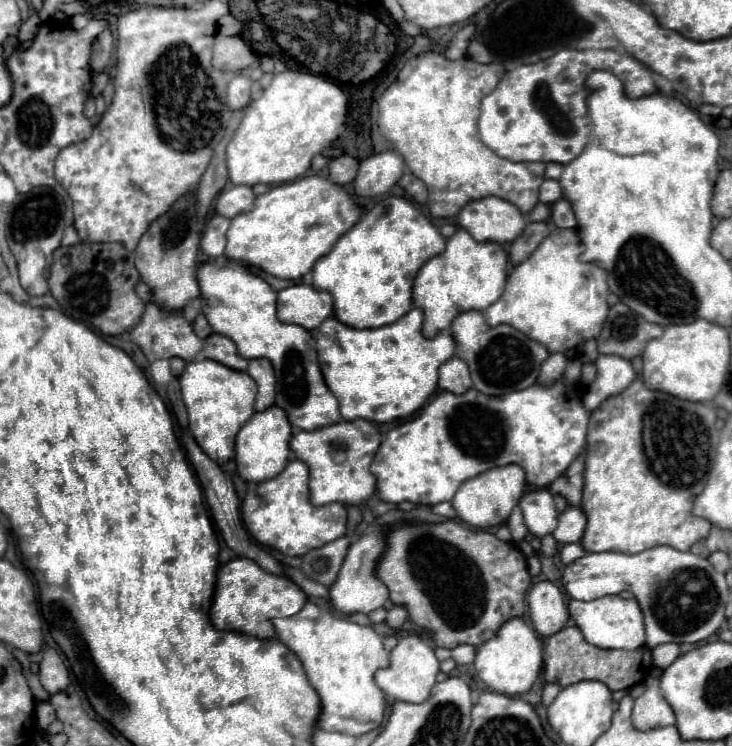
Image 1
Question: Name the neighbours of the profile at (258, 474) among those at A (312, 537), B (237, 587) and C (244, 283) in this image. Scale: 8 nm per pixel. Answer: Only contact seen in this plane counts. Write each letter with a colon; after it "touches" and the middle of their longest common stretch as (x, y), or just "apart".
A: touches (276, 475)
B: apart
C: touches (285, 415)

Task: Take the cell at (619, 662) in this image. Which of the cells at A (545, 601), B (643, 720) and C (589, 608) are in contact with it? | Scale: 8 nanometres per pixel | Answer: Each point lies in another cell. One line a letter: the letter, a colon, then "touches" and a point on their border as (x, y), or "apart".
A: touches (558, 631)
B: touches (648, 675)
C: touches (598, 646)

